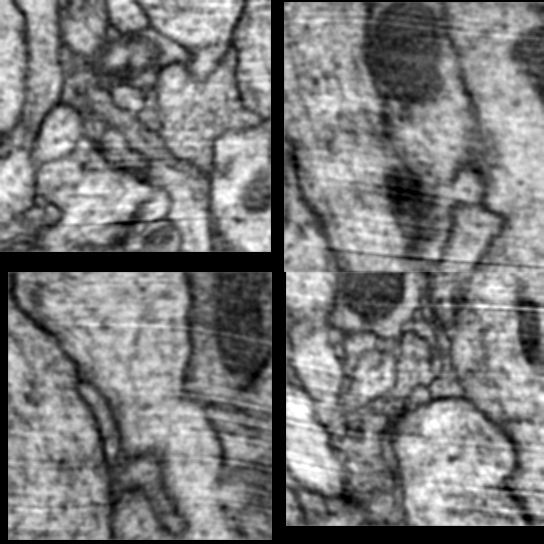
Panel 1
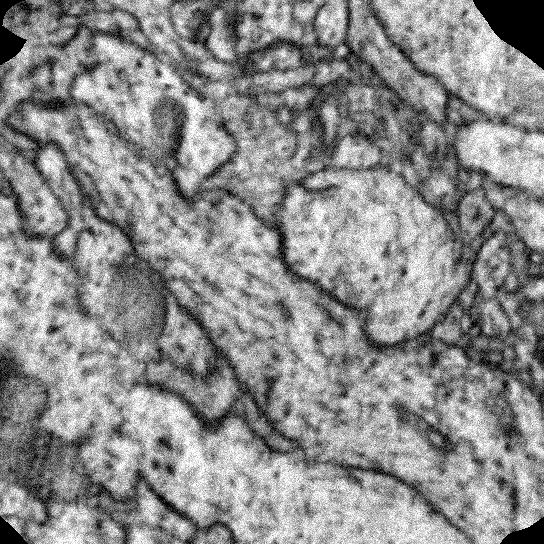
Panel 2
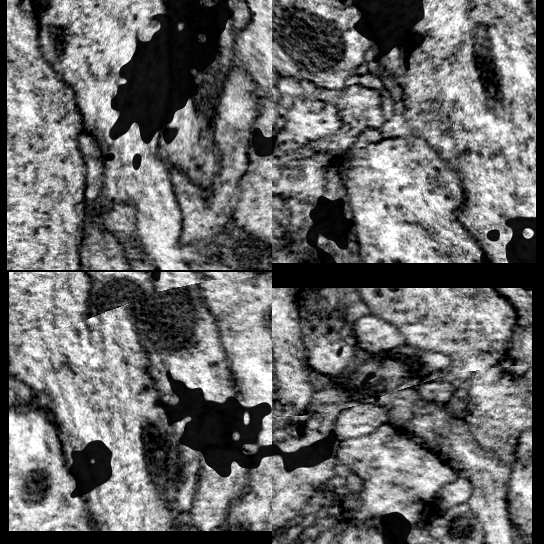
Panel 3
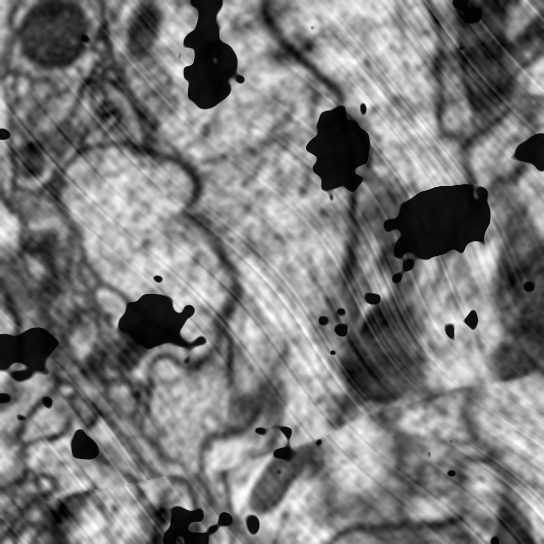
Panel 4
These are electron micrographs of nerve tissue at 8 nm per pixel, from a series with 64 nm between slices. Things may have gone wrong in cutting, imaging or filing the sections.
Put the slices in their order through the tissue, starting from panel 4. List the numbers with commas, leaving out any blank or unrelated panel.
4, 2, 1, 3

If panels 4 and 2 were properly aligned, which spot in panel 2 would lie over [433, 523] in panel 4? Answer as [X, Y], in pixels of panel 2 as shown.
[40, 146]

